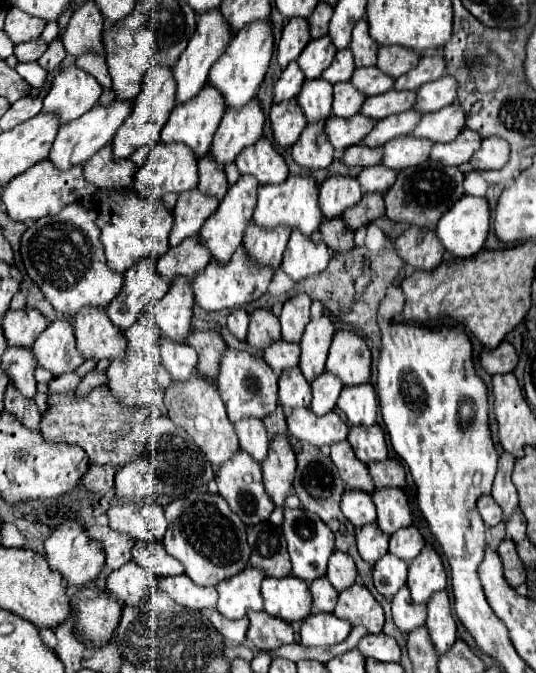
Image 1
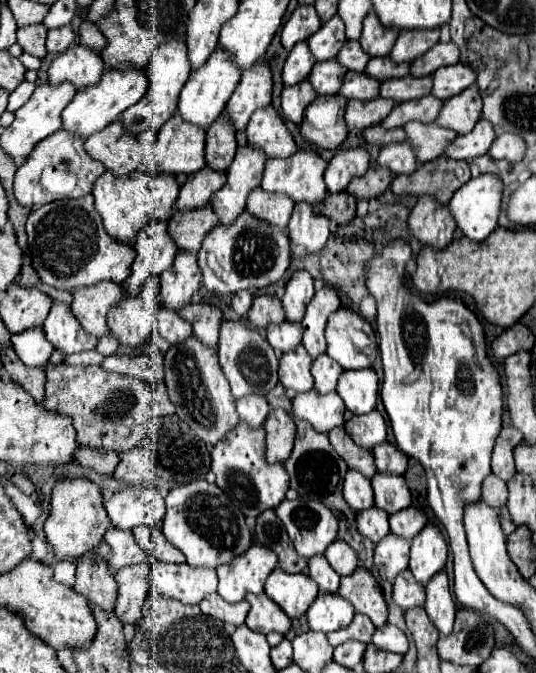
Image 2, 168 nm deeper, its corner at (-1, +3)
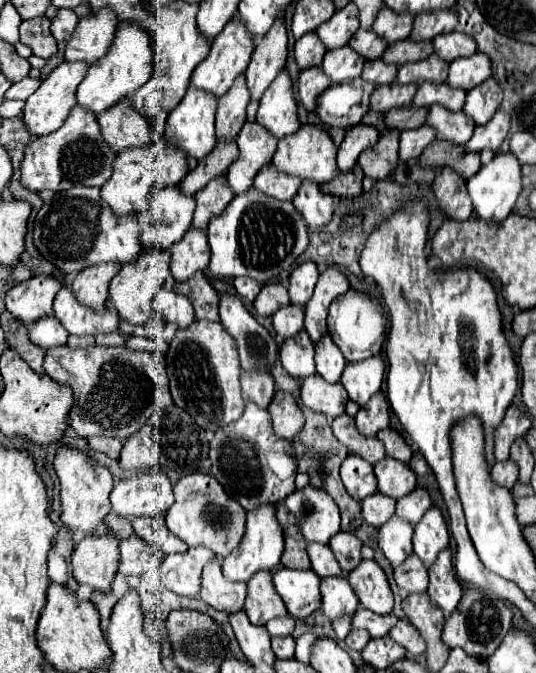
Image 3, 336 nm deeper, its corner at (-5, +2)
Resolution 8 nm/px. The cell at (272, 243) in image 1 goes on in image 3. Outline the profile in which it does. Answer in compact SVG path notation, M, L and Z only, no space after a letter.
M273 162L263 166L259 170L259 174L255 176L255 182L253 182L253 186L257 190L261 190L265 194L271 194L271 196L275 196L279 200L293 200L299 184L301 184L301 178L279 172Z

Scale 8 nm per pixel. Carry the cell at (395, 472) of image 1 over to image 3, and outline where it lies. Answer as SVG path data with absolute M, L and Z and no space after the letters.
M393 428L379 430L379 432L377 432L377 438L385 444L387 456L397 458L397 460L401 460L401 462L409 462L409 458L411 458L413 452L411 452L409 444L405 442L405 438L403 438L397 430L393 430Z

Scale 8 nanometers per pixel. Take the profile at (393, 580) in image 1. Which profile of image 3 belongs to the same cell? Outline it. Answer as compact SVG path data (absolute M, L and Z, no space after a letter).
M393 514L391 520L379 528L377 542L393 568L399 566L399 562L403 562L413 552L411 536L413 526L407 520L399 518L397 514Z

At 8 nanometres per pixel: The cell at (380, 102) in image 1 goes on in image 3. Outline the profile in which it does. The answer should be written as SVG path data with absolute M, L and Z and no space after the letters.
M431 54L429 58L421 60L421 62L407 62L403 66L399 66L399 74L397 80L401 84L409 84L409 82L445 82L447 80L447 72L449 72L449 62L441 60L439 56Z

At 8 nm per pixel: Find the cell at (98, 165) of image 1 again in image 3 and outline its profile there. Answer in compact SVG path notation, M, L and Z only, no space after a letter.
M123 98L123 102L103 110L97 120L101 124L105 142L115 152L131 146L147 146L151 142L149 120L131 106L129 98Z

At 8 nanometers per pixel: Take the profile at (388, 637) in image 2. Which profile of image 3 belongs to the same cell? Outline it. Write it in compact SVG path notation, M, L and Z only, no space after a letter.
M407 618L399 620L393 626L393 630L389 632L389 636L395 642L399 642L401 646L405 646L407 652L409 652L409 656L419 656L419 654L425 652L425 640L423 640L423 636L419 634L419 630Z

